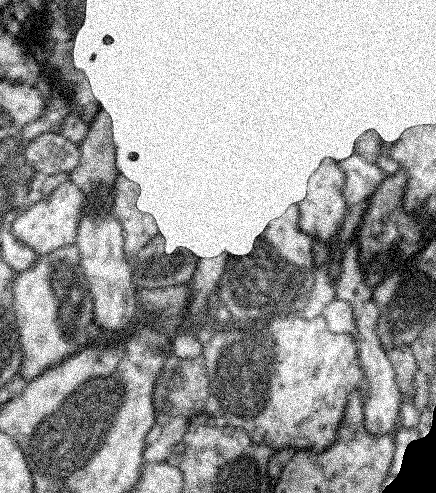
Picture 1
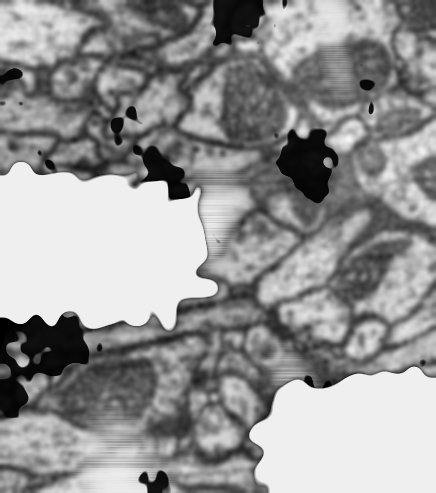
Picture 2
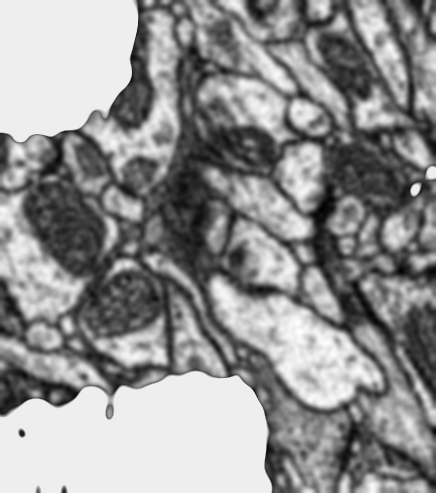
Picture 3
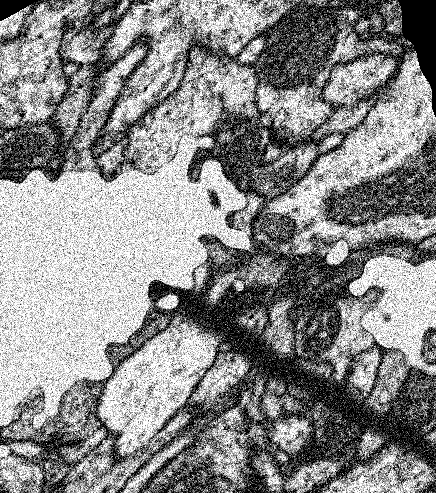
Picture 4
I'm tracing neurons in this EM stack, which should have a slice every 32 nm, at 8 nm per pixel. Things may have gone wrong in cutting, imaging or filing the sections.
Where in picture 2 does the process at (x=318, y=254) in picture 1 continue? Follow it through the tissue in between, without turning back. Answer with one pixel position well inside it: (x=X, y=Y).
(x=199, y=71)

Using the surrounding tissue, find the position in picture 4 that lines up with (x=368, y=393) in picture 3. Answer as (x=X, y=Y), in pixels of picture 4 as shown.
(x=120, y=439)

